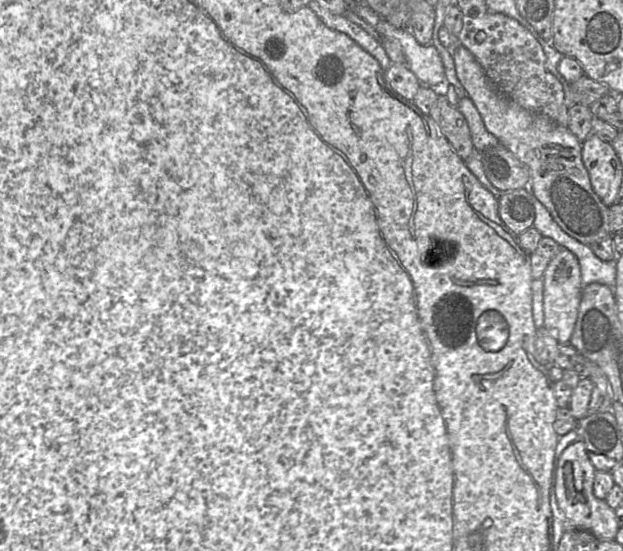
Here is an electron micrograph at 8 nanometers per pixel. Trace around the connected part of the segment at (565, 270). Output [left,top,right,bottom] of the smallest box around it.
[542,247,583,344]

